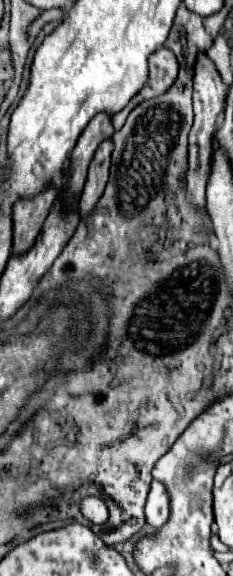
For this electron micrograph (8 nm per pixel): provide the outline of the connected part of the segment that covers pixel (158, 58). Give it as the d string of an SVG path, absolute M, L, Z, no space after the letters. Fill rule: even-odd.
M167 47L157 49L151 57L149 57L149 83L147 87L143 87L143 91L139 95L133 97L133 103L129 103L129 107L125 107L125 111L119 111L117 115L113 115L111 123L115 129L121 129L127 115L143 101L153 99L157 95L163 95L177 79L179 73L179 61L175 57L173 51L169 51Z

